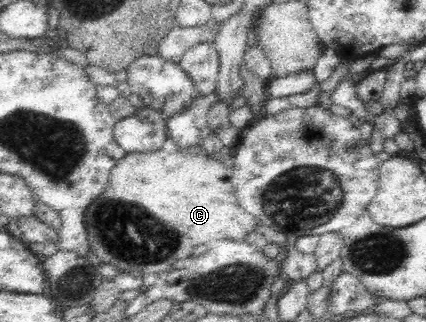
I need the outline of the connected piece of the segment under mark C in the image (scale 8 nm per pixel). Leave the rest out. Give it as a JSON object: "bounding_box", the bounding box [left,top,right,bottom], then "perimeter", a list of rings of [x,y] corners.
{"bounding_box":[84,150,256,275],"perimeter":[[[155,150],[149,153],[130,153],[122,157],[112,169],[111,177],[102,195],[92,201],[84,213],[89,250],[100,261],[112,264],[118,271],[147,275],[168,271],[178,259],[184,259],[202,250],[202,243],[212,239],[244,242],[250,231],[256,230],[256,218],[238,205],[231,185],[233,169],[203,153],[171,153]]]}

